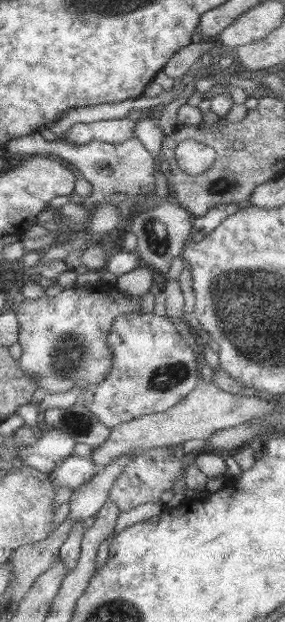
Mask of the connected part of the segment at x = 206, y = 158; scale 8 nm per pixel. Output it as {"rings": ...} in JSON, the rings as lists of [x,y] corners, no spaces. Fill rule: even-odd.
{"rings":[[[182,140],[176,143],[176,165],[188,175],[200,175],[211,169],[215,159],[215,152],[204,143],[196,140]]]}

